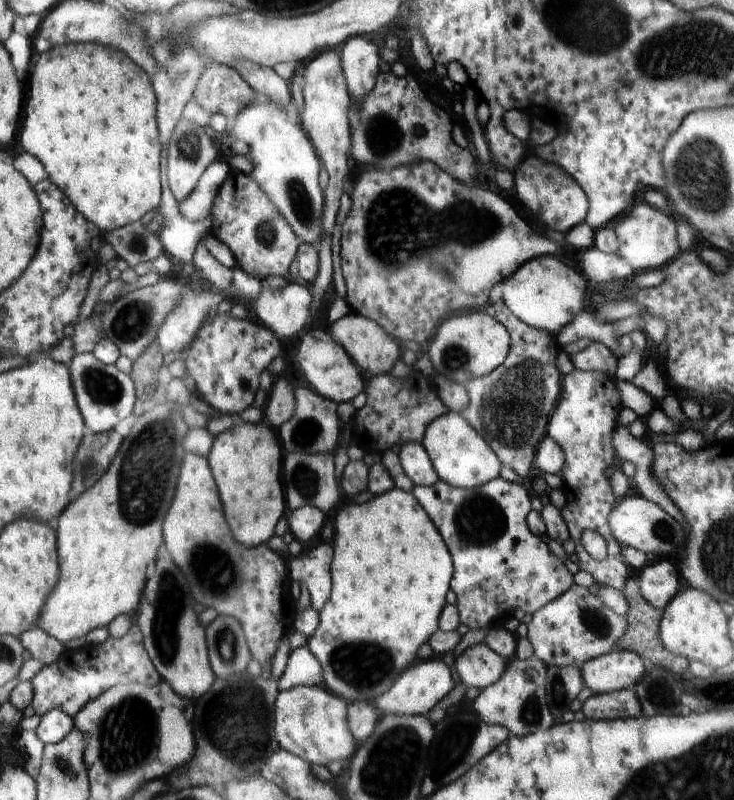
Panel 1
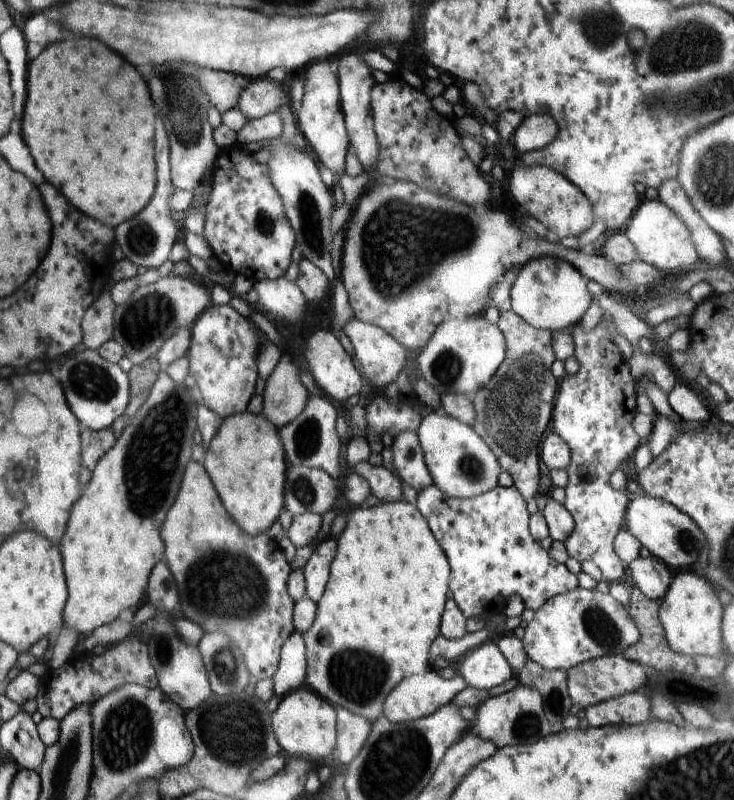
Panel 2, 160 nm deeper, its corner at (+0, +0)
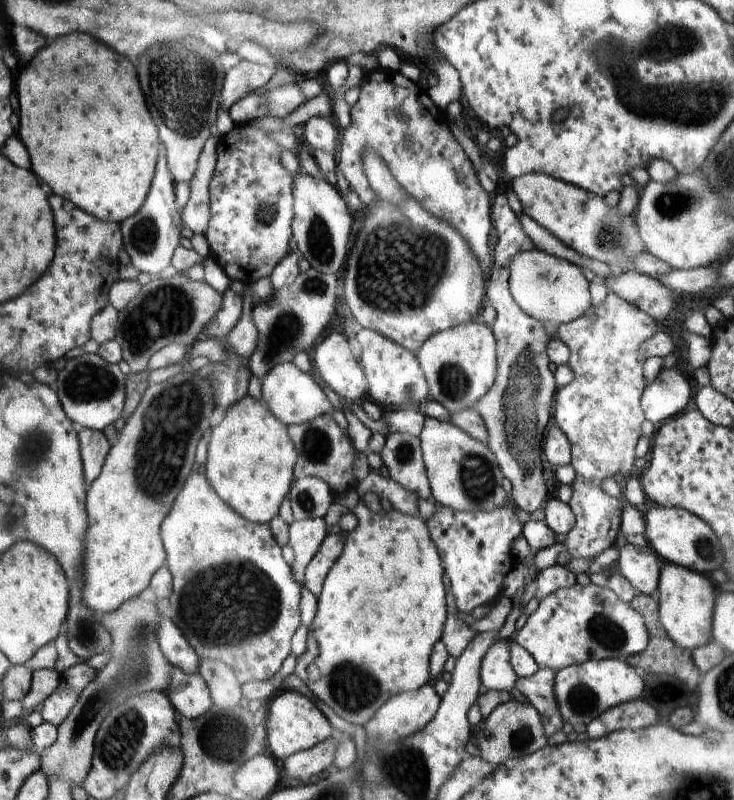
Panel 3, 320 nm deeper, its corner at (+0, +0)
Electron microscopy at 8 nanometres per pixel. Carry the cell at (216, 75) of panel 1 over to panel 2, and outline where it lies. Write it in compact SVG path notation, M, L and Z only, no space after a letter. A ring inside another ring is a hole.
M264 77L251 79L240 93L234 107L238 107L249 119L260 118L269 112L277 112L285 103L290 103L288 94L282 96L279 83Z

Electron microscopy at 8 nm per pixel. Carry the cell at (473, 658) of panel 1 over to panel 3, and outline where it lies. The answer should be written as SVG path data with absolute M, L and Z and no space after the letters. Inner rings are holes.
M511 638L498 640L481 664L481 684L489 690L512 690L518 676L511 665Z

